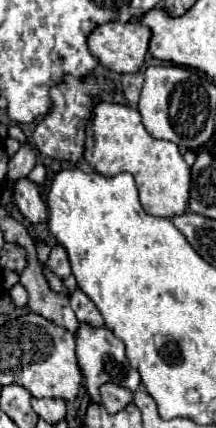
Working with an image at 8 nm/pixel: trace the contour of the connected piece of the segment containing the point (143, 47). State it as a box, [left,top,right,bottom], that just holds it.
[88,21,150,73]

